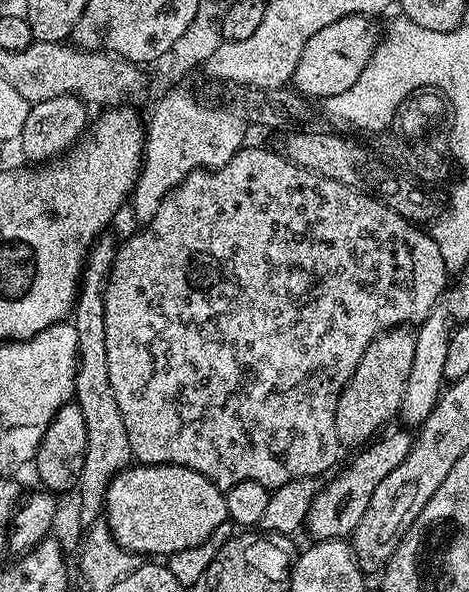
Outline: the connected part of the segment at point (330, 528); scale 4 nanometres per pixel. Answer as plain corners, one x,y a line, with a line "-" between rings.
407,428
398,429
392,434
384,433
378,440
360,449
356,453
360,454
352,460
351,466
345,467
324,490
322,487
316,493
305,523
306,533
311,533
315,542
346,539
357,528
357,524
361,524
361,516
365,516
365,508
369,508
369,500
373,500
377,484
381,484
381,480
385,480
385,476
389,476
389,472
393,472
393,468
397,468
397,464
401,464
401,460
405,460
411,451
412,431

